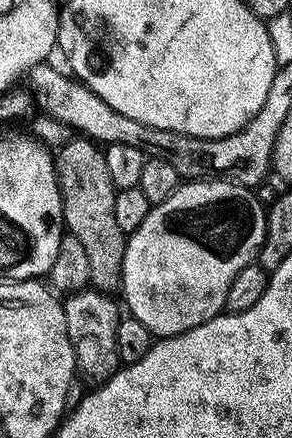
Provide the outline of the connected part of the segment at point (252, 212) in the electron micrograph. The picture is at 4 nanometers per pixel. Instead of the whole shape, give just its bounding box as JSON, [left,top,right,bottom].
[119,181,267,338]

